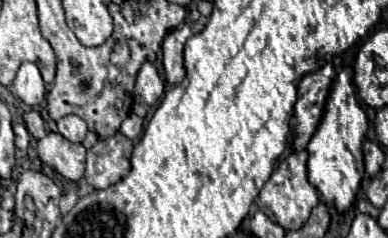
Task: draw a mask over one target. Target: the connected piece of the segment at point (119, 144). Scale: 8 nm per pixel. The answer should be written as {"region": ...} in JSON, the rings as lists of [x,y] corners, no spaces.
{"region":[[[115,133],[107,139],[101,139],[87,151],[87,169],[85,181],[93,189],[107,189],[127,175],[129,159],[133,151],[133,141],[123,133]]]}

